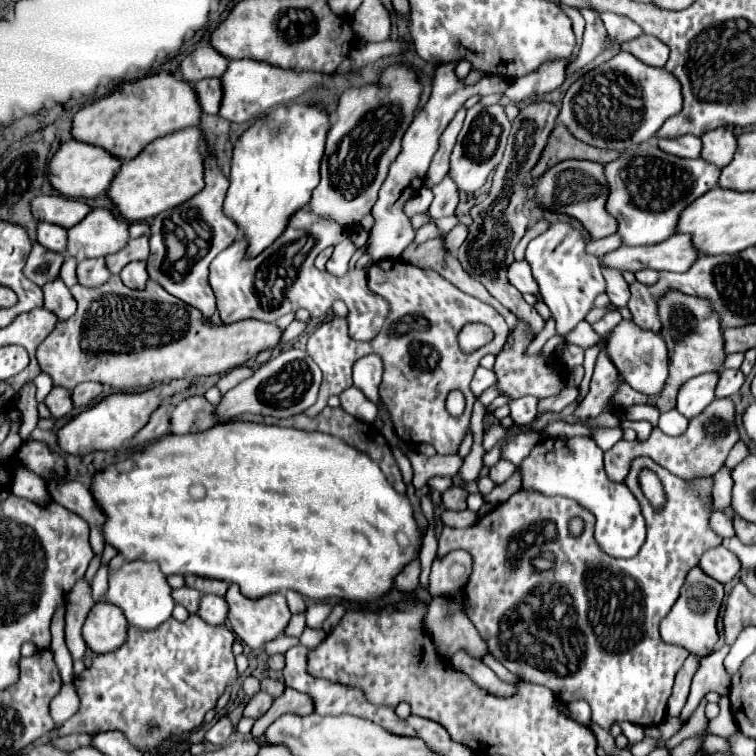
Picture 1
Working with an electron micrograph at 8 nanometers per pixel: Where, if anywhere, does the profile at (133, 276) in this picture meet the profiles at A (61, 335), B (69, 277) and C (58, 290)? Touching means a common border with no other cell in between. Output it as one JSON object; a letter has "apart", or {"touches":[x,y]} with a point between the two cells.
{"A":{"touches":[131,287]},"B":"apart","C":"apart"}

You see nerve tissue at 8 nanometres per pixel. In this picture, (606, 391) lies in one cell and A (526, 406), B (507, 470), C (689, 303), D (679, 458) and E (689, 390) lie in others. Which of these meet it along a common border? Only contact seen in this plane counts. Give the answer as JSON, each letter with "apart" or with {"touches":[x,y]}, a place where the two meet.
{"A":"apart","B":"apart","C":{"touches":[612,395]},"D":"apart","E":"apart"}

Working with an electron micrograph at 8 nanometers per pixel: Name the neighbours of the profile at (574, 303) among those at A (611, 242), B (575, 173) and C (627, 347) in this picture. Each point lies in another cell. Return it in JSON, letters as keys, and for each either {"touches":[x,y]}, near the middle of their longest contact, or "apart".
{"A":{"touches":[589,253]},"B":{"touches":[586,230]},"C":"apart"}

